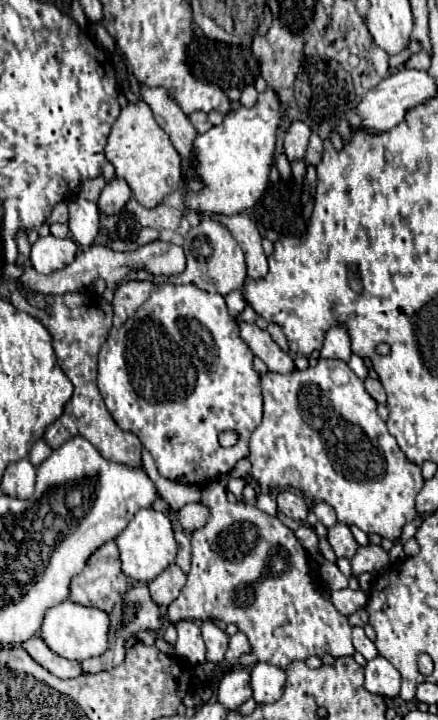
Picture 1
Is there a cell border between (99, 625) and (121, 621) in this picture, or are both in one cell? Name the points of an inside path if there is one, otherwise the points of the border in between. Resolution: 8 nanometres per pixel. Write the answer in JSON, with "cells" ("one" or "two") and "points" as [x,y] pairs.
{"cells":"two","points":[[81,663],[84,660],[87,660],[88,658],[101,656],[108,649],[109,631],[111,624],[109,613]]}

